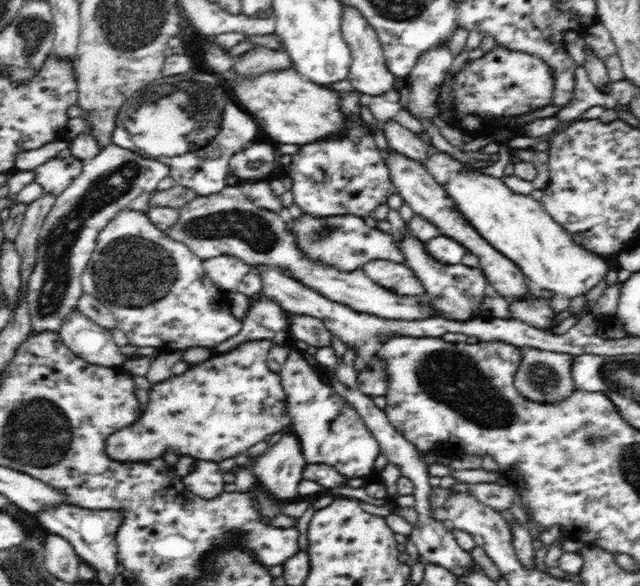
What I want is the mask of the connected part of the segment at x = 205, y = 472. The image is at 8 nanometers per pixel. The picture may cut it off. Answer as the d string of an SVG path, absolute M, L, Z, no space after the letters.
M195 460L191 471L182 477L182 482L189 492L201 500L211 500L224 493L225 482L216 461Z

